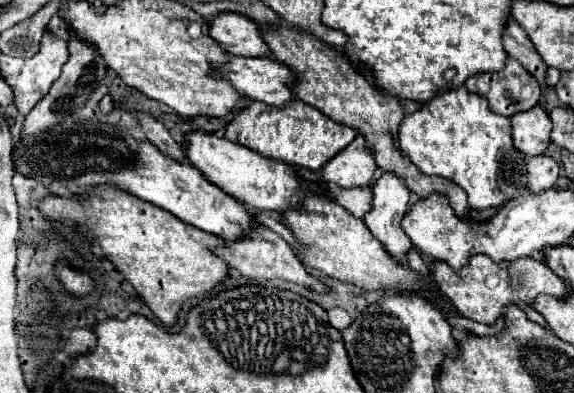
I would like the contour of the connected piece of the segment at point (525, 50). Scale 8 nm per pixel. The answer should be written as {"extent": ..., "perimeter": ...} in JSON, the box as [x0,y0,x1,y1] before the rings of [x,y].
{"extent":[503,17,547,91],"perimeter":[[[509,17],[507,23],[505,23],[503,47],[511,57],[519,59],[521,65],[525,65],[531,75],[537,77],[537,81],[541,83],[541,89],[545,91],[547,89],[545,87],[545,71],[547,71],[547,67],[545,67],[545,63],[541,63],[541,57],[537,55],[533,43],[525,35],[525,31],[521,31],[521,27],[517,25],[517,21],[513,17]]]}

